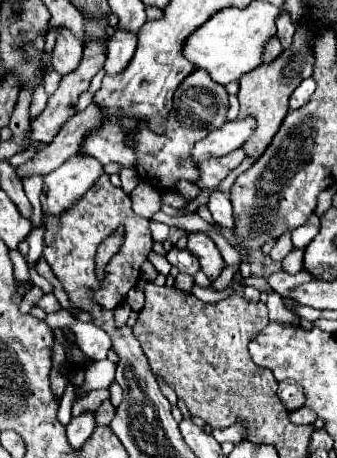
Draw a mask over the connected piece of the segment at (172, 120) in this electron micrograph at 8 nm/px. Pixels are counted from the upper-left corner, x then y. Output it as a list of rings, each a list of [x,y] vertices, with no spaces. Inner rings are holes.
[[[195,69],[183,83],[173,97],[171,113],[167,113],[167,129],[165,133],[151,133],[147,125],[135,133],[135,169],[143,181],[159,187],[161,191],[175,191],[179,181],[199,181],[199,163],[191,157],[193,145],[207,137],[209,131],[219,129],[227,119],[227,91],[223,85],[211,81],[209,73],[203,69]]]

